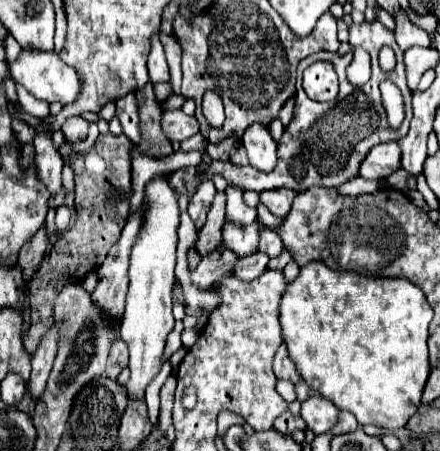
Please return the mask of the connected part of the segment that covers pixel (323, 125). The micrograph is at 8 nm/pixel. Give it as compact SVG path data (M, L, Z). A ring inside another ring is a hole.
M373 21L373 23L361 23L361 25L351 25L349 27L349 43L353 45L365 46L365 51L369 51L371 55L371 67L373 67L373 75L371 79L363 85L363 87L353 87L347 77L345 77L345 69L353 59L353 53L346 53L343 57L339 57L337 53L327 53L321 51L317 55L311 55L307 59L303 59L297 67L297 95L295 95L295 111L293 111L293 121L289 123L289 127L283 131L283 137L277 145L277 167L271 173L259 173L257 169L253 169L251 165L245 167L237 167L231 165L229 161L213 161L205 173L197 173L197 167L189 167L189 169L179 169L175 171L169 181L173 185L173 189L183 195L191 195L197 185L201 183L201 179L211 179L211 175L219 173L227 179L229 185L241 185L245 189L253 189L253 191L269 191L269 189L293 189L297 193L307 191L313 185L321 185L321 187L333 187L333 185L343 185L353 177L359 177L359 165L363 155L357 151L357 145L365 139L365 151L369 151L371 147L375 147L377 143L385 143L389 139L399 139L401 135L405 135L407 131L403 131L405 127L401 127L399 131L393 131L387 123L387 115L383 109L383 101L381 101L381 93L379 93L379 83L389 75L389 79L395 77L395 83L399 85L401 91L405 91L405 113L409 113L411 119L411 91L407 87L407 83L403 83L403 67L397 65L393 75L385 73L379 63L377 63L377 55L381 51L381 47L391 47L395 51L397 63L403 63L403 51L397 47L395 37L389 29L385 29L385 25L381 21ZM363 41L363 43L361 43ZM315 61L339 61L339 101L333 103L317 103L311 101L301 85L301 75L303 71L315 63ZM333 153L333 155L331 155Z

